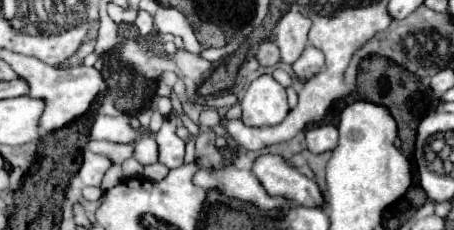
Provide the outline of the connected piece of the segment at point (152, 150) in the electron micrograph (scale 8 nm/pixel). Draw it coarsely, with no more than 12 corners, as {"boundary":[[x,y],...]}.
{"boundary":[[150,133],[134,143],[134,159],[142,165],[158,161],[158,147]]}

